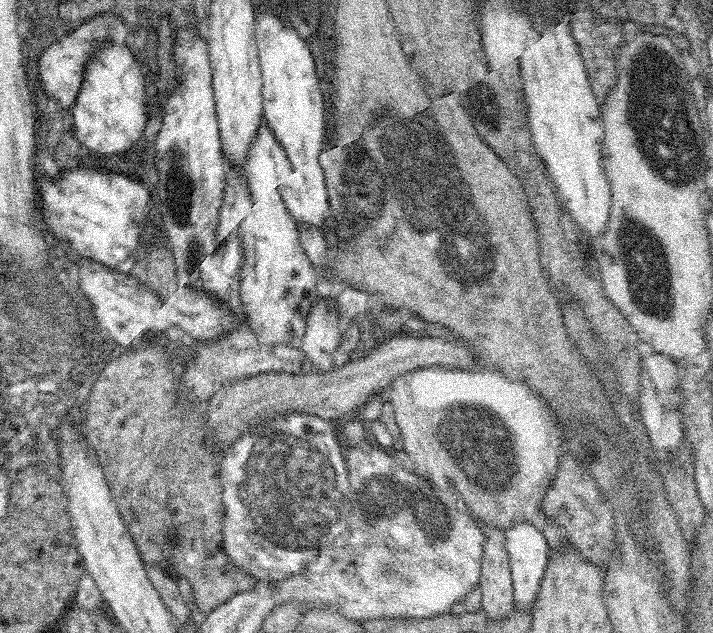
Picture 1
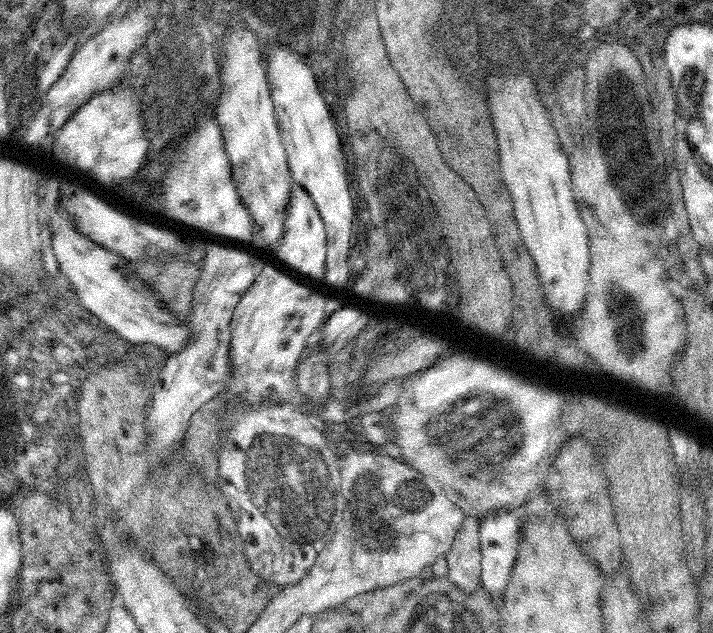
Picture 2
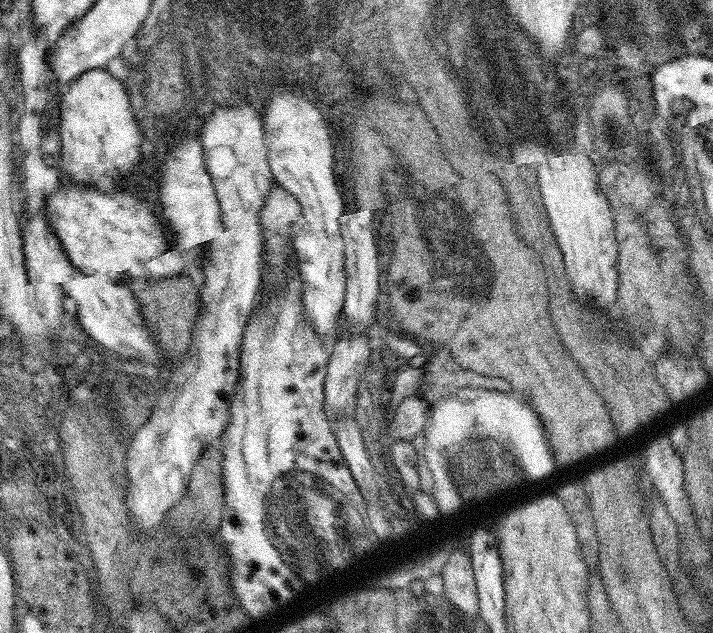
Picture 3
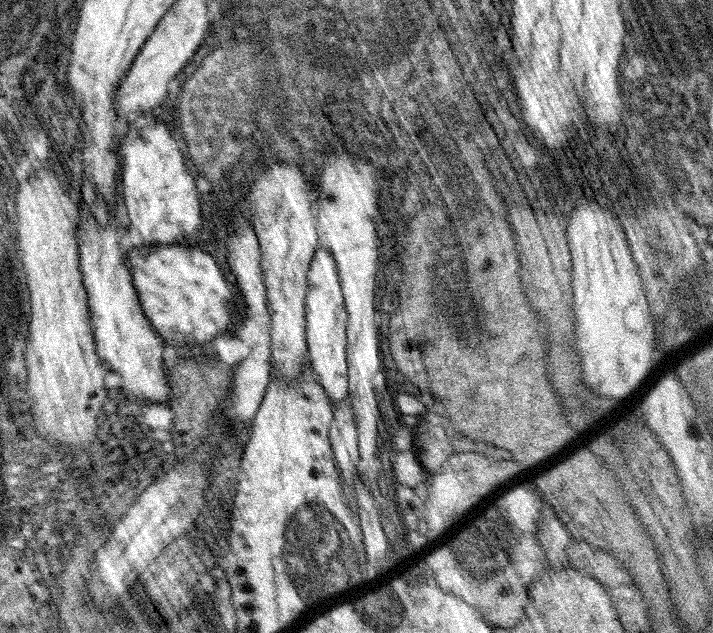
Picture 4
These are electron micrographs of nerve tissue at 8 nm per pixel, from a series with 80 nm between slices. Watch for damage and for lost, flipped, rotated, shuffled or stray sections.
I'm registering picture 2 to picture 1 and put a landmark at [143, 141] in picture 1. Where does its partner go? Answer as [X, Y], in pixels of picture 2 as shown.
[132, 171]

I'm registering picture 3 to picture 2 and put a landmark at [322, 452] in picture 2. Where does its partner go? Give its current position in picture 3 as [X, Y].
[358, 497]

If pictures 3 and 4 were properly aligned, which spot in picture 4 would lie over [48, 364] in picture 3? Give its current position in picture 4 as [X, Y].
[77, 435]

